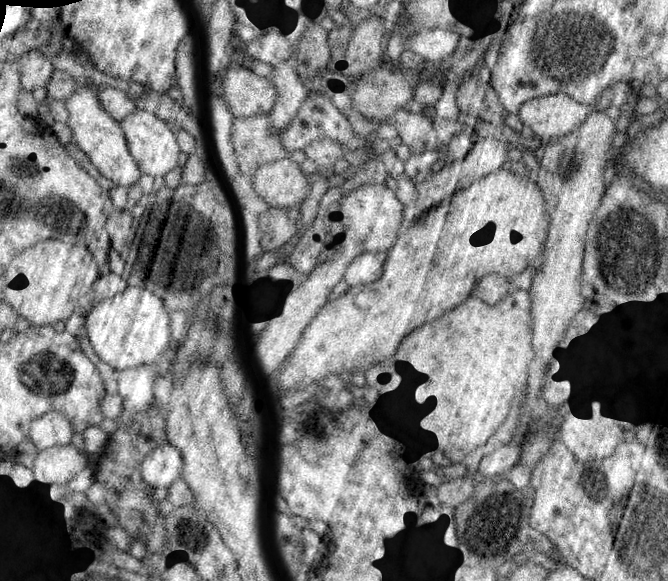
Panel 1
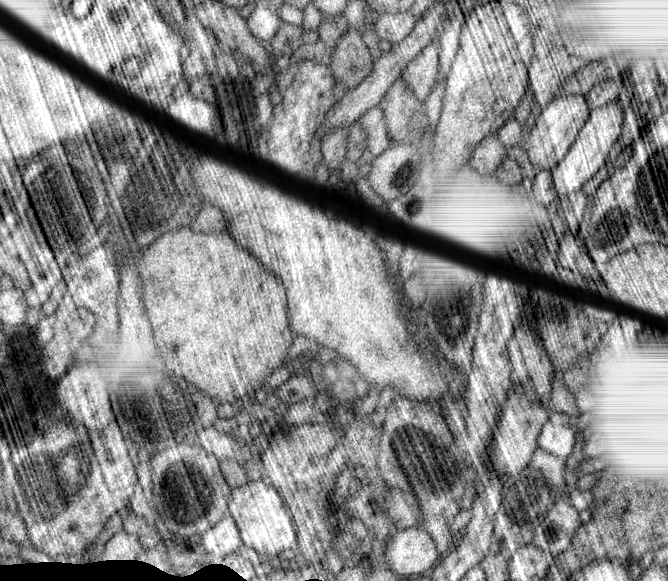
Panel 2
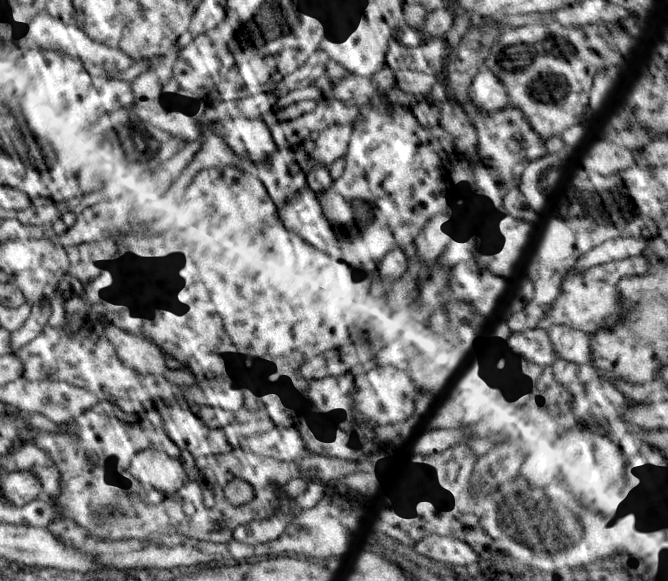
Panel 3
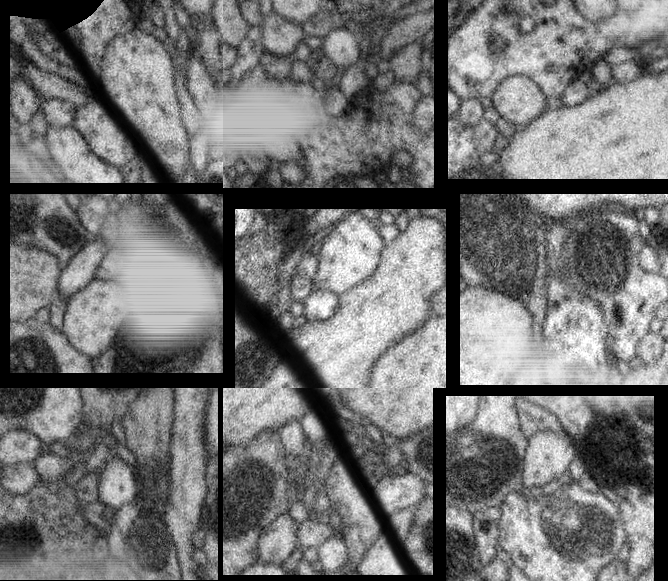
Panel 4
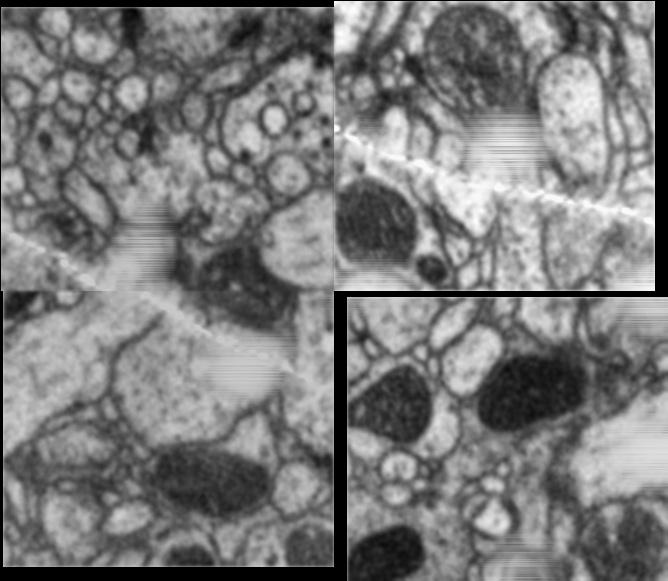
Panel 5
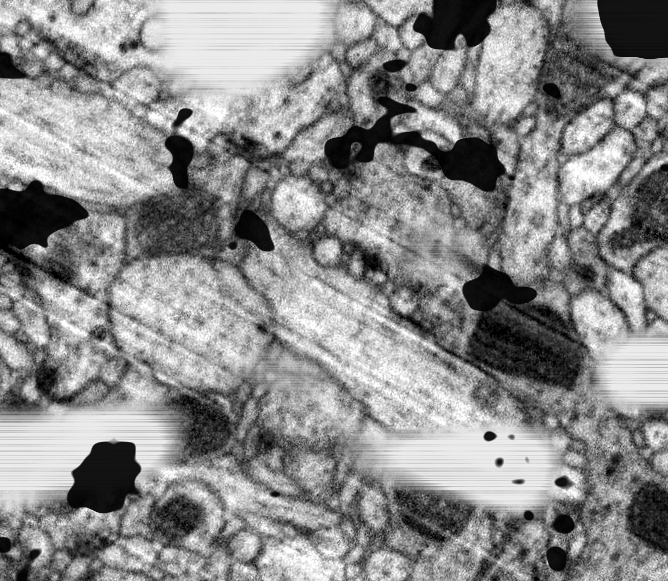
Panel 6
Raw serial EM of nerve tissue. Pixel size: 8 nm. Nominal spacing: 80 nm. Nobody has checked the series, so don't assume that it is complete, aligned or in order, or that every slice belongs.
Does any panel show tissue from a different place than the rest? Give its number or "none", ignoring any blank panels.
3

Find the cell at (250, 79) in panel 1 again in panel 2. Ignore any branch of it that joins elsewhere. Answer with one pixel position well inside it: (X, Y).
(421, 74)

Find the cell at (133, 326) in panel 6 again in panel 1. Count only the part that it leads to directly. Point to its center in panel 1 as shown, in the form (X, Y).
(451, 383)

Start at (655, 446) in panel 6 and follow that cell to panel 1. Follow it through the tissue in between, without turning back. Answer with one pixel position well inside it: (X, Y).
(51, 429)

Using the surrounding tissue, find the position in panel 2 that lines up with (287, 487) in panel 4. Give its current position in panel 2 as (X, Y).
(378, 455)

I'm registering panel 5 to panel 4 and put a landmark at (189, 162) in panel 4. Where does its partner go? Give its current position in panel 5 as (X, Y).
(614, 189)

